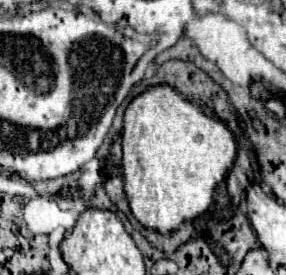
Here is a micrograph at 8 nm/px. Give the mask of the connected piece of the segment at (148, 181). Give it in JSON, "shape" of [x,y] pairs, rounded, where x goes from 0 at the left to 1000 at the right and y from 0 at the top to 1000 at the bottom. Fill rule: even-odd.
{"shape":[[[566,302],[490,338],[441,389],[427,549],[434,695],[469,789],[510,833],[594,847],[741,745],[755,673],[811,615],[825,520],[769,433],[720,425],[601,309]]]}

